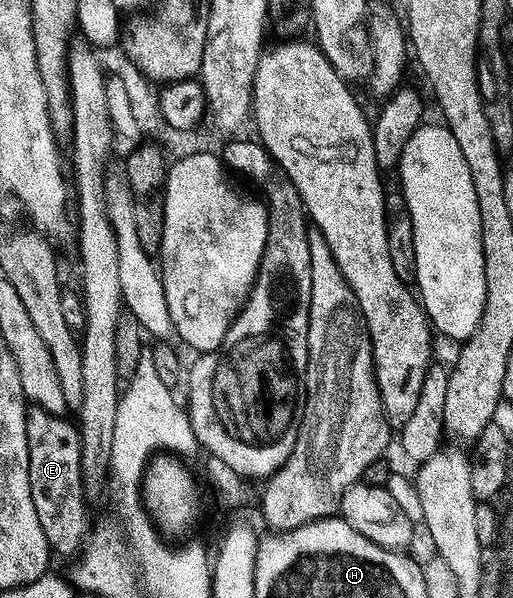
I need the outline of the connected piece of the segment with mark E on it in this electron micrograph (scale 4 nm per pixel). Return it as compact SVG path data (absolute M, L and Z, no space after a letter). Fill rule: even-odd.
M35 406L27 409L26 446L30 454L30 496L34 498L34 511L38 514L38 522L42 525L42 534L46 534L46 542L53 553L60 556L75 557L85 547L89 539L88 533L88 500L84 491L84 475L82 474L82 446L80 445L80 429L67 419L67 415L51 416L42 408Z

